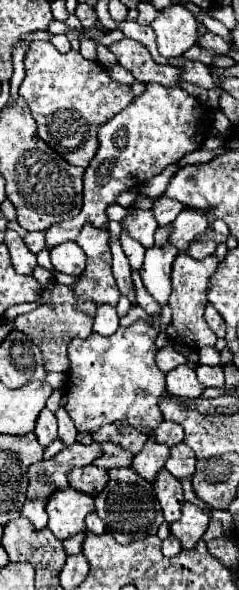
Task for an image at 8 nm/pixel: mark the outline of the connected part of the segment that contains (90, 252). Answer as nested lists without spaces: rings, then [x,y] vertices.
[[[86,224],[76,238],[88,256],[88,266],[82,278],[74,284],[76,296],[96,304],[118,304],[120,292],[112,276],[112,254],[108,248],[108,232]]]

